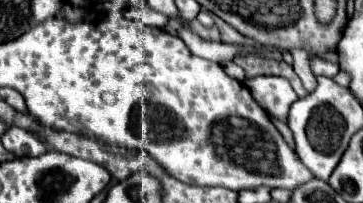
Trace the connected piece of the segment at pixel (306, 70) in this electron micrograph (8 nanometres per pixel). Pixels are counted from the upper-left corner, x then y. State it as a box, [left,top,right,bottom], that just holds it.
[291,50,317,92]

